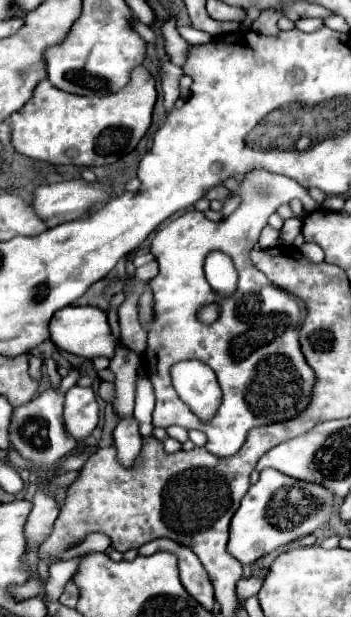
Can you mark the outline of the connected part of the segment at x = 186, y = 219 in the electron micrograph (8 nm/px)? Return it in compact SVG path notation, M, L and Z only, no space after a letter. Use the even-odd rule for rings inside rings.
M251 170L241 182L237 196L241 198L241 206L217 224L211 224L203 212L191 210L155 234L151 254L159 264L159 274L151 280L151 290L157 316L149 326L149 346L143 354L157 396L153 426L167 428L177 424L185 430L201 430L207 436L205 450L221 458L233 456L243 446L245 434L251 428L297 416L307 406L315 382L313 370L307 366L297 340L297 330L305 320L303 302L275 288L275 284L253 266L249 252L257 244L267 218L281 204L299 198L309 212L319 208L319 204L295 180L267 170ZM213 250L231 256L235 270L239 268L239 294L231 298L219 298L205 280L203 262ZM213 302L219 306L219 318L213 324L203 324L197 314ZM183 360L205 362L213 368L221 384L221 412L207 424L201 424L173 390L169 370Z

